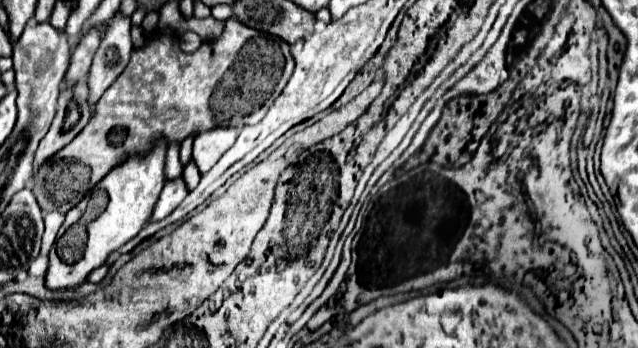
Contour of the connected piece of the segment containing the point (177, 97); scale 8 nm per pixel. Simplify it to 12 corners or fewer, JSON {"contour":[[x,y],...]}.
{"contour":[[226,20],[186,54],[134,50],[88,126],[34,176],[72,210],[134,152],[256,124],[286,42]]}

